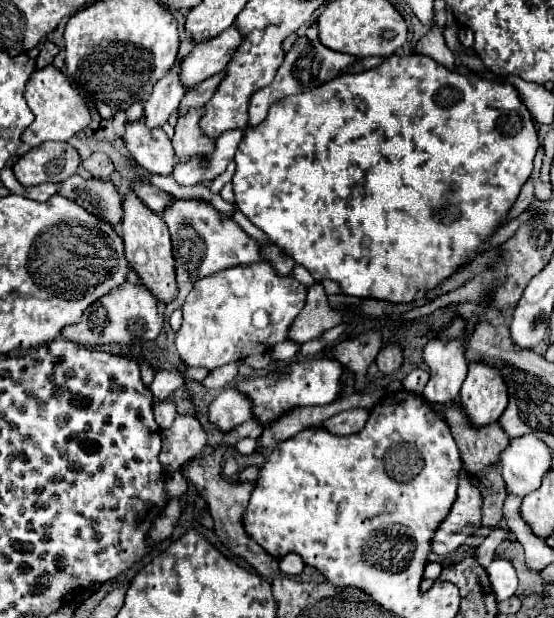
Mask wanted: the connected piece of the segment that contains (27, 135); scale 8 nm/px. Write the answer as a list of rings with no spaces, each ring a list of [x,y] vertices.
[[[46,66],[42,70],[36,70],[26,86],[26,102],[30,110],[34,112],[34,122],[22,132],[22,142],[30,146],[38,146],[46,140],[62,140],[68,142],[74,138],[78,132],[82,132],[92,116],[86,106],[86,100],[82,94],[70,84],[70,80],[54,66]]]

